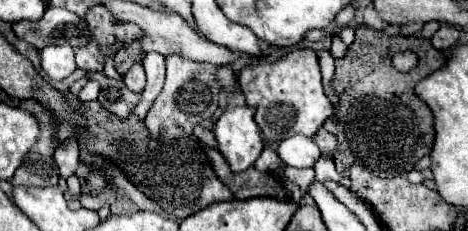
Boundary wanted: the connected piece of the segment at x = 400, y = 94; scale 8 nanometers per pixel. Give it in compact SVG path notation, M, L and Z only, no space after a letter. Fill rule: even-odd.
M360 24L356 38L348 46L346 56L336 58L336 72L332 88L338 92L338 122L326 120L324 128L336 136L338 148L334 152L336 170L346 176L352 164L362 164L374 176L398 176L414 168L414 164L430 154L434 142L434 116L430 108L414 94L414 86L446 64L446 58L430 40L420 36L388 36ZM412 50L418 54L418 66L402 74L392 66L396 52Z

